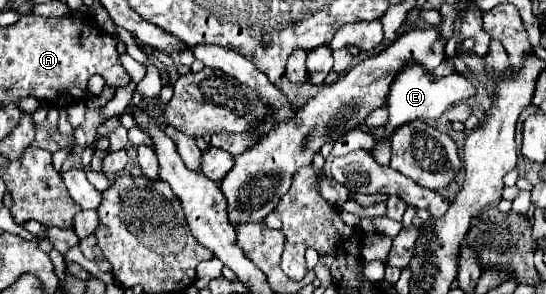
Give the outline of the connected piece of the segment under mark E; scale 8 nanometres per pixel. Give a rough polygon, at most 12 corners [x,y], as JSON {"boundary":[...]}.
{"boundary":[[407,68],[391,84],[389,124],[373,157],[389,166],[390,136],[417,118],[439,118],[475,96],[475,86],[451,74],[431,82]]}

